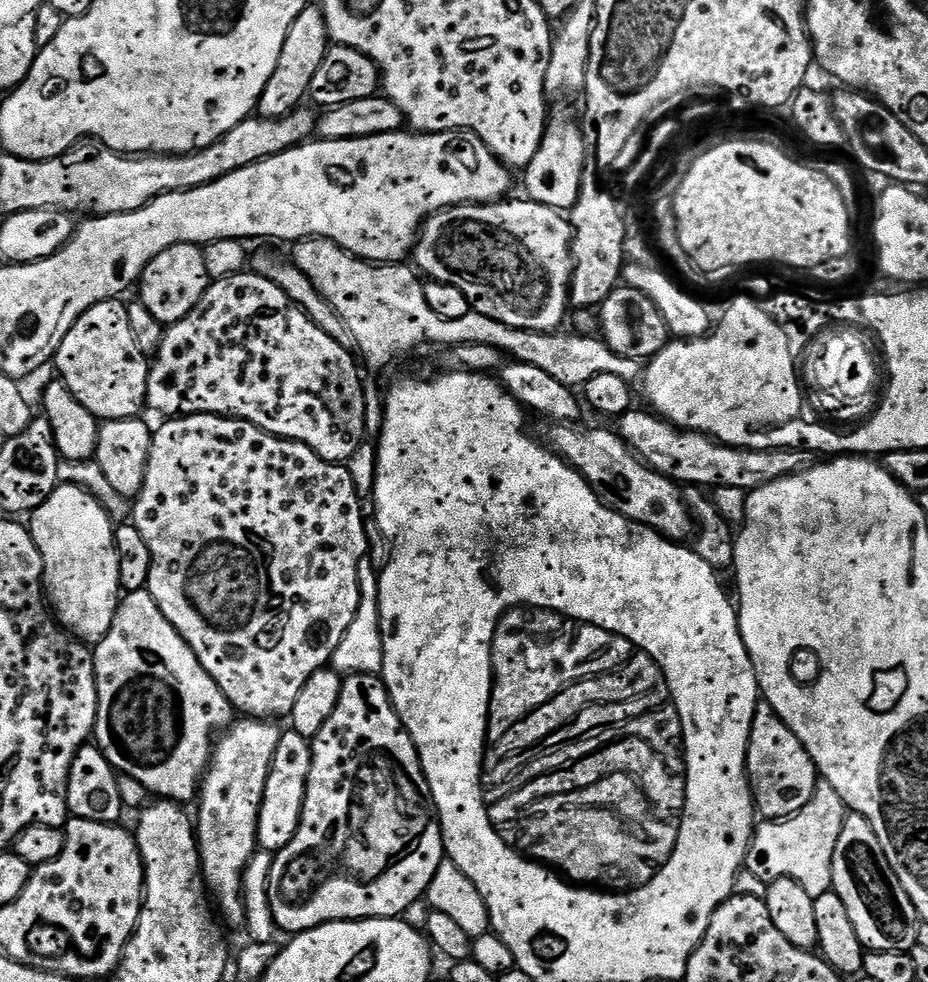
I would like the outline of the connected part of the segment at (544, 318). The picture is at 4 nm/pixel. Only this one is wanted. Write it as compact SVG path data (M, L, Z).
M505 198L490 204L455 204L453 208L444 208L440 212L434 213L433 216L429 216L424 221L423 228L420 229L420 236L416 239L414 264L429 281L436 281L438 283L445 283L446 286L457 287L469 300L471 311L473 312L486 314L486 318L494 318L494 322L502 322L506 326L514 326L522 330L555 332L563 325L560 323L563 322L564 315L570 312L568 292L571 290L573 269L572 226L569 217L564 217L567 215L559 208L542 206L538 202L527 198L521 198L521 200L512 199Z

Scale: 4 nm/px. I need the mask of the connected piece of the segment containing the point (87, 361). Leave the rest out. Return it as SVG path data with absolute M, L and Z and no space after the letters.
M123 299L98 302L98 306L90 306L74 326L70 326L70 334L62 338L62 346L58 346L54 368L57 368L59 379L65 386L94 414L96 419L106 420L134 420L145 411L148 402L148 369L149 357L138 346L134 334L130 331L130 318L128 317L128 304Z

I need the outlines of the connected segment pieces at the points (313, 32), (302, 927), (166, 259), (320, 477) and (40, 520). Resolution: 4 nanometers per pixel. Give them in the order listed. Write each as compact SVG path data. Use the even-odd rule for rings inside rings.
M318 6L302 10L302 14L294 18L294 26L290 26L286 42L282 45L278 66L274 74L270 74L270 82L266 82L266 90L262 90L258 112L263 119L277 120L288 116L305 103L310 93L310 82L314 82L314 74L318 71L318 66L322 66L322 58L326 58L329 47L330 37L324 11Z
M379 675L344 676L343 681L334 714L326 718L322 730L310 740L310 778L306 778L306 798L298 834L294 834L290 846L272 857L268 897L272 917L281 933L299 934L334 921L403 917L404 911L427 893L430 878L434 878L438 866L446 859L436 803L430 794L418 750L398 718L388 687ZM356 860L360 866L368 862L372 868L358 868L354 872L354 868L348 866Z
M194 244L170 246L170 250L162 250L162 254L158 254L158 258L154 258L154 262L150 262L150 266L146 266L141 274L138 300L146 306L146 310L150 310L150 314L154 314L154 318L158 318L160 324L167 326L186 318L186 314L198 306L209 283L203 247Z
M203 412L193 416L173 416L165 419L163 423L164 425L160 429L157 427L152 433L150 458L146 462L146 478L142 482L142 490L134 497L133 504L136 505L133 506L132 516L130 516L130 523L136 527L138 534L142 534L142 539L145 540L147 548L150 549L152 561L150 562L146 591L154 598L154 602L158 602L158 610L162 610L162 614L166 614L166 622L170 622L170 626L174 626L174 630L178 630L178 634L182 634L182 638L190 646L190 650L194 650L194 654L198 658L198 662L202 662L206 674L210 674L210 678L214 678L214 682L218 682L222 694L226 694L226 698L232 703L233 709L237 713L248 718L266 721L280 718L276 716L287 717L294 710L294 702L298 702L298 694L302 694L302 686L306 686L309 678L331 661L334 650L338 650L338 642L342 642L346 630L350 630L350 622L354 622L354 618L358 614L358 606L360 605L358 566L369 553L368 532L364 529L364 508L360 505L359 498L356 497L356 480L347 472L349 469L345 465L331 464L318 458L318 454L314 454L314 450L310 446L299 444L297 440L284 440L281 436L270 434L250 422L235 419L227 414Z
M64 482L52 491L42 506L31 513L30 527L38 554L42 554L46 600L60 627L81 641L99 642L110 630L122 599L114 520L108 517L107 510L86 489Z

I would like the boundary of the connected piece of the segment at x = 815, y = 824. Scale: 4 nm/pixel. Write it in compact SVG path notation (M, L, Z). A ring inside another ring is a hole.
M820 782L814 790L814 798L798 810L798 814L785 820L764 820L757 823L756 833L748 847L744 868L756 880L771 882L778 878L794 878L806 894L818 897L832 891L832 867L834 866L834 846L838 846L838 834L846 809L838 790L834 786Z

